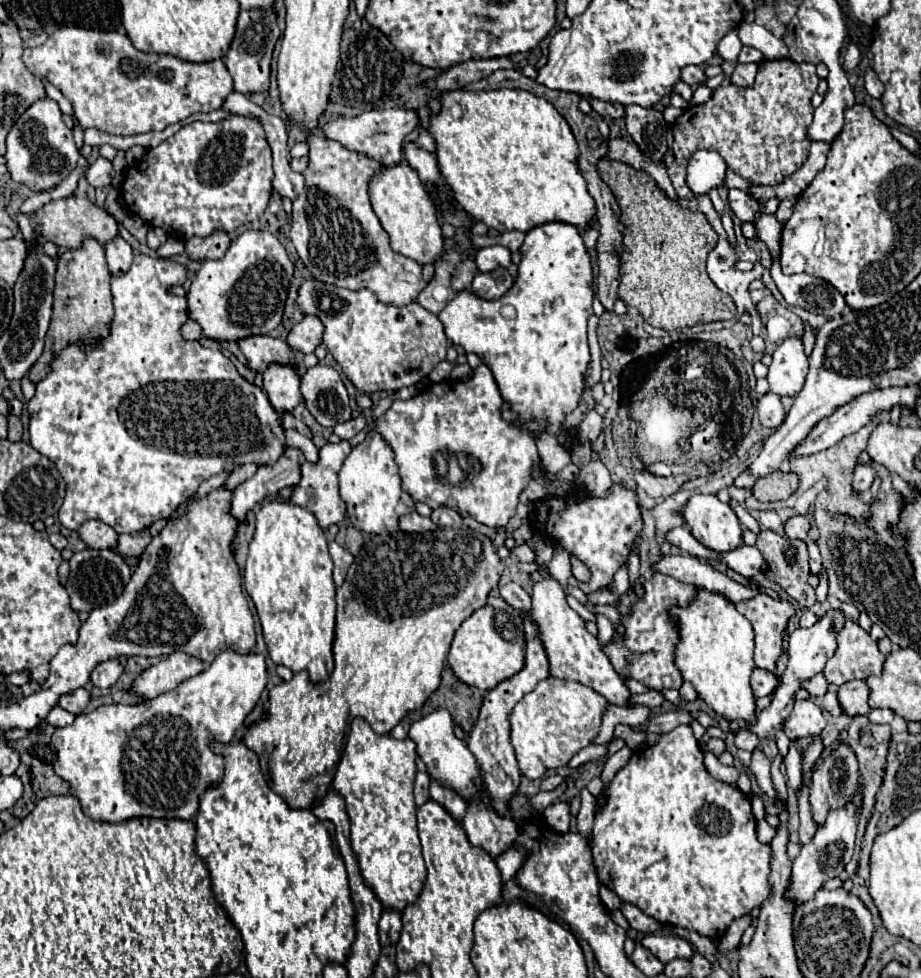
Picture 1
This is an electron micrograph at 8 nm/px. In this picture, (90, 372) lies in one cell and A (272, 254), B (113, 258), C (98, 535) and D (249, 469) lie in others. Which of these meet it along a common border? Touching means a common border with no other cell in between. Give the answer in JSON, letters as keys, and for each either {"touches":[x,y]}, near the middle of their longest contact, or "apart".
{"A":{"touches":[186,308]},"B":{"touches":[126,270]},"C":{"touches":[99,520]},"D":{"touches":[245,463]}}

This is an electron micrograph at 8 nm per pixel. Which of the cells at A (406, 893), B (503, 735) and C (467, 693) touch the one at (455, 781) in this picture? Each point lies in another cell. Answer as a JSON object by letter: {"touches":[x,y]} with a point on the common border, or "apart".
{"A":{"touches":[415,747]},"B":{"touches":[477,763]},"C":{"touches":[434,710]}}

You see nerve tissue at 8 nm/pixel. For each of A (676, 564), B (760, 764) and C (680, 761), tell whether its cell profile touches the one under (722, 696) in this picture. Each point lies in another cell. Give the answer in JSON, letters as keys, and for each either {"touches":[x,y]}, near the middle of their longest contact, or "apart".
{"A":{"touches":[707,589]},"B":"apart","C":"apart"}

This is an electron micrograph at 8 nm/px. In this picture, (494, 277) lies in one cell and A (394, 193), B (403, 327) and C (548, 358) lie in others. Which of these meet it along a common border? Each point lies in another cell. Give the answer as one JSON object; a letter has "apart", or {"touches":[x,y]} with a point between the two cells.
{"A":"apart","B":"apart","C":{"touches":[491,299]}}

